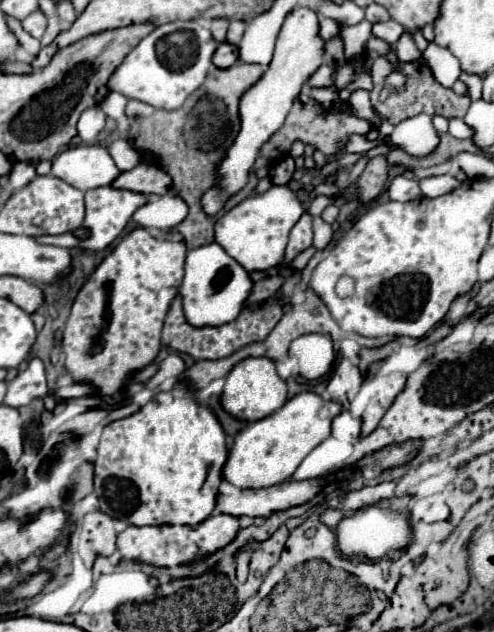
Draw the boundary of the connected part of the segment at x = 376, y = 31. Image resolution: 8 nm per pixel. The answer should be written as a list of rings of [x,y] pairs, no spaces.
[[[393,19],[387,21],[387,23],[375,23],[375,25],[373,25],[373,35],[375,35],[375,37],[381,37],[383,41],[387,41],[387,43],[391,43],[391,45],[395,45],[397,39],[399,39],[403,33],[405,33],[405,27],[399,25],[399,23],[395,23]]]

